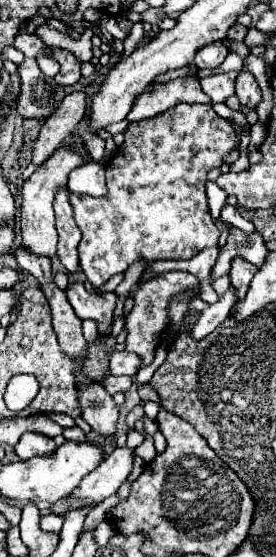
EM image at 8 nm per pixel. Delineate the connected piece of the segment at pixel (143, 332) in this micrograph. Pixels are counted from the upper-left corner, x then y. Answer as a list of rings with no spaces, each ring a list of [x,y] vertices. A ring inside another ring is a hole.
[[[169,271],[169,273],[163,273],[159,277],[153,277],[149,281],[141,281],[139,283],[139,289],[135,293],[135,305],[131,309],[129,315],[125,315],[125,331],[127,331],[127,339],[125,339],[125,349],[139,355],[141,359],[141,365],[139,367],[145,367],[145,365],[151,365],[153,357],[155,357],[155,347],[157,347],[157,337],[159,333],[163,331],[163,325],[167,327],[167,307],[169,307],[169,301],[171,297],[183,293],[185,289],[189,289],[191,285],[197,285],[197,277],[187,273],[187,271]]]

